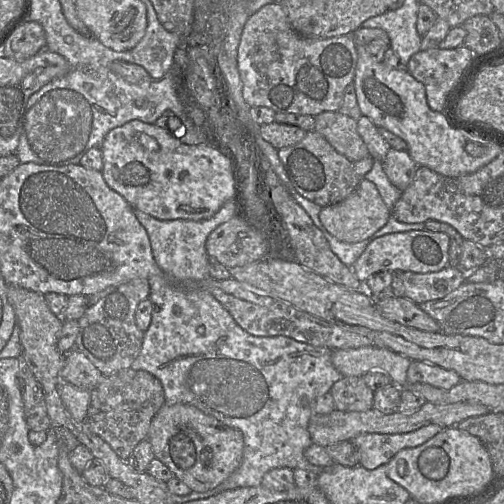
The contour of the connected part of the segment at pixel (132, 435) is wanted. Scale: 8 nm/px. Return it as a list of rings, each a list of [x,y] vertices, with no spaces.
[[[131,368],[104,376],[92,390],[84,424],[103,439],[121,460],[127,461],[134,448],[148,438],[154,416],[165,404],[161,382],[152,374]]]

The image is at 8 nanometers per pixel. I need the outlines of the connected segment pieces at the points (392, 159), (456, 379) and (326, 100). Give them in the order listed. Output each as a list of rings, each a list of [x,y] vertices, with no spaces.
[[[394,148],[388,151],[381,163],[390,182],[400,191],[404,191],[411,184],[419,167],[408,151]]]
[[[422,361],[411,362],[407,379],[409,384],[426,383],[445,390],[453,388],[462,381],[455,371]]]
[[[281,3],[264,5],[248,17],[237,49],[243,99],[250,107],[267,107],[275,113],[316,116],[326,111],[338,112],[344,90],[354,80],[357,60],[357,45],[352,35],[325,39],[304,37],[292,28]]]

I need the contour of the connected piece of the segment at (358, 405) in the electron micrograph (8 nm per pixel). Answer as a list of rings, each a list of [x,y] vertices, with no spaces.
[[[342,377],[329,391],[335,408],[347,412],[364,412],[373,408],[374,392],[362,377]]]

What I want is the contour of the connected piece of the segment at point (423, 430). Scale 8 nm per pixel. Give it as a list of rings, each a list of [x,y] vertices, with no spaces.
[[[430,424],[408,433],[364,433],[350,441],[359,451],[359,464],[368,470],[373,470],[386,465],[400,450],[417,447],[442,430],[441,426]]]

